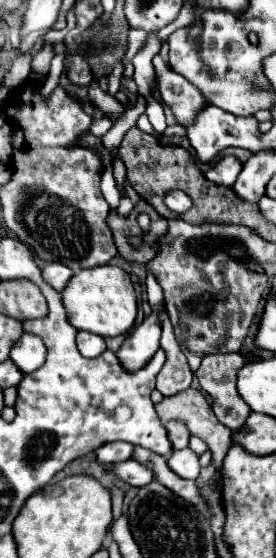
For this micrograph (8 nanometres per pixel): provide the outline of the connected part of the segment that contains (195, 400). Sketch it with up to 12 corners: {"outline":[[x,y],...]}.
{"outline":[[187,388],[155,404],[161,422],[187,422],[207,442],[215,468],[231,448],[231,430],[205,394]]}

